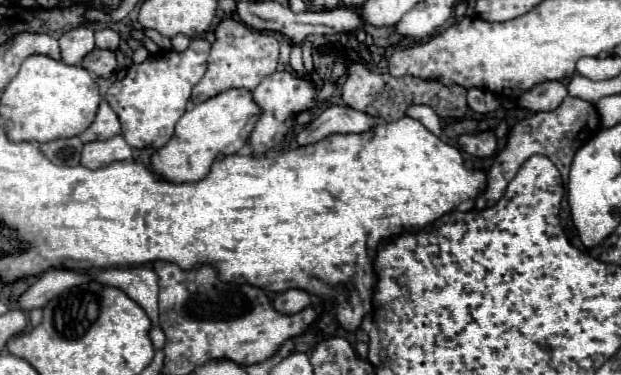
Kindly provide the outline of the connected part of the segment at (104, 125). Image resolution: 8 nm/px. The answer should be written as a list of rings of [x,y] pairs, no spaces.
[[[102,99],[94,123],[88,127],[88,131],[84,131],[80,135],[80,139],[84,143],[90,143],[90,141],[98,141],[98,139],[110,139],[112,135],[118,135],[118,133],[120,133],[118,115],[112,111],[112,107],[108,105],[108,101]]]

